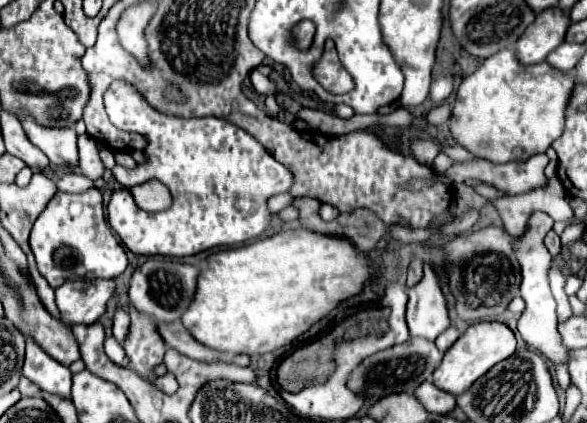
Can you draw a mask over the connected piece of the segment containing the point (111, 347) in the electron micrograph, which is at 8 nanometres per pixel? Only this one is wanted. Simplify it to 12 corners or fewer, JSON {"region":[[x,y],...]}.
{"region":[[114,336],[106,338],[104,348],[114,364],[128,366],[122,344]]}

